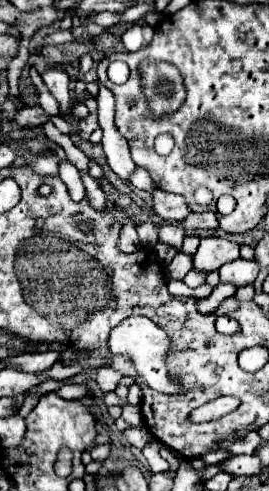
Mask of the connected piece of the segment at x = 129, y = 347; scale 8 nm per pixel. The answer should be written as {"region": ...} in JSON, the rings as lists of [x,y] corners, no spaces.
{"region":[[[130,315],[120,325],[116,325],[110,333],[110,339],[108,339],[108,351],[114,355],[130,355],[134,367],[138,369],[138,373],[144,377],[144,381],[152,389],[166,393],[166,395],[180,395],[182,393],[182,389],[184,389],[182,383],[176,377],[172,377],[166,369],[166,355],[170,351],[170,341],[166,341],[166,333],[158,325],[152,325],[148,321],[148,317]]]}

